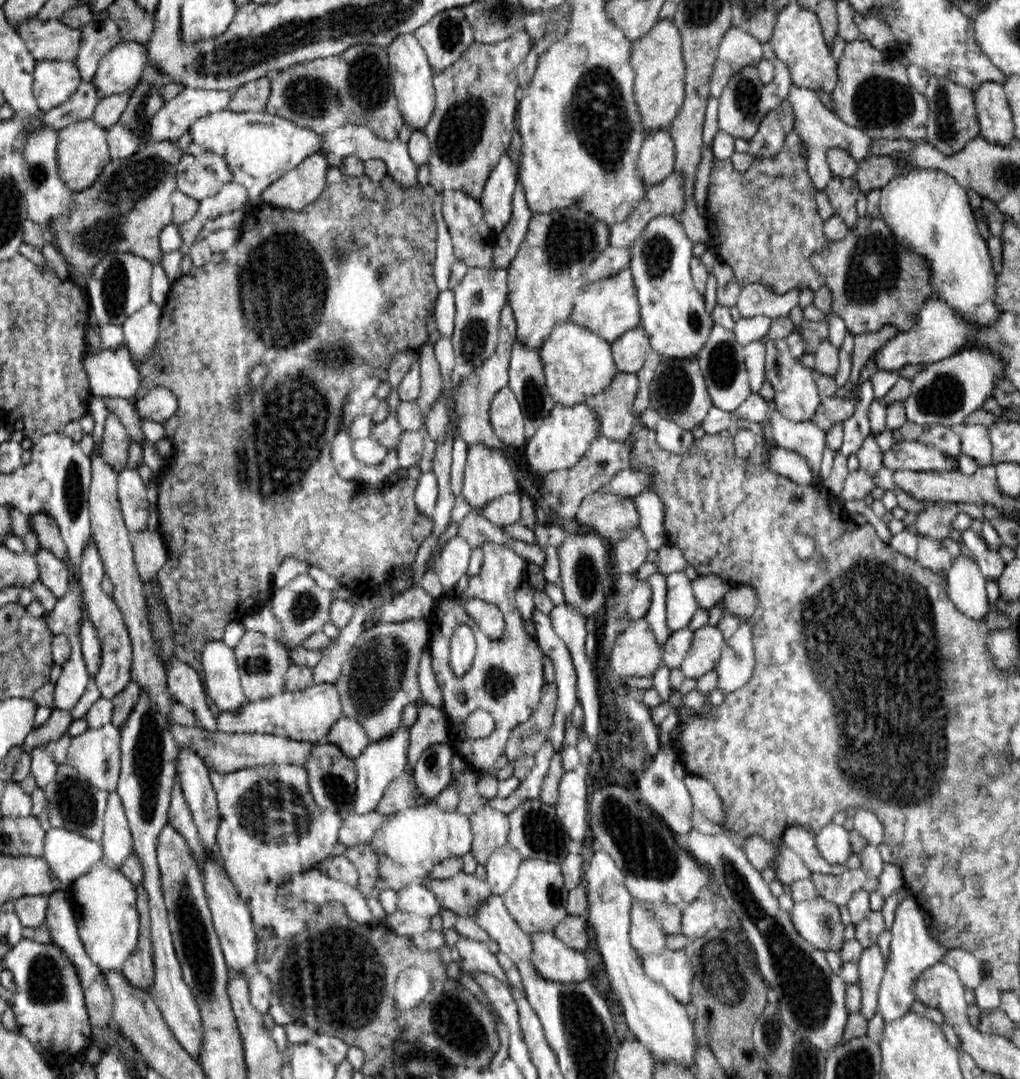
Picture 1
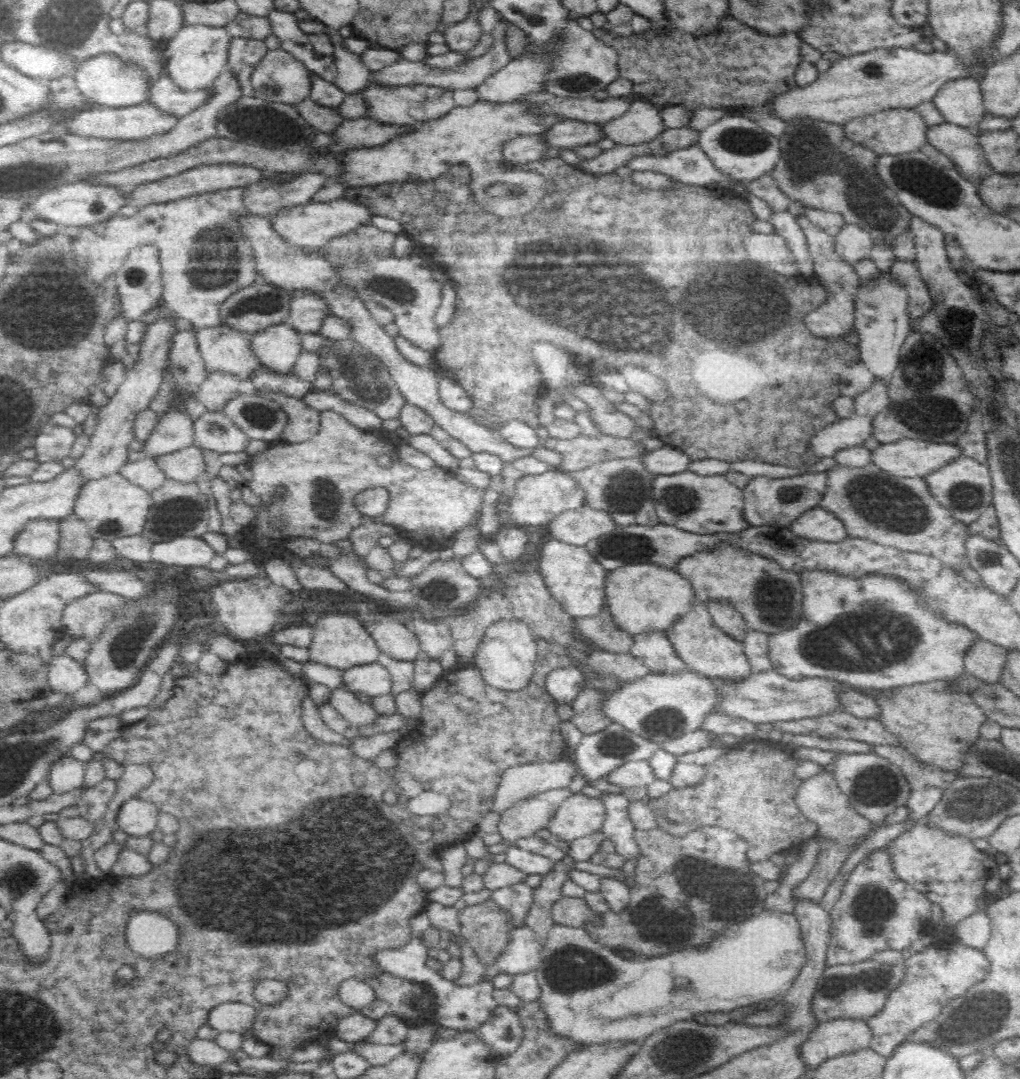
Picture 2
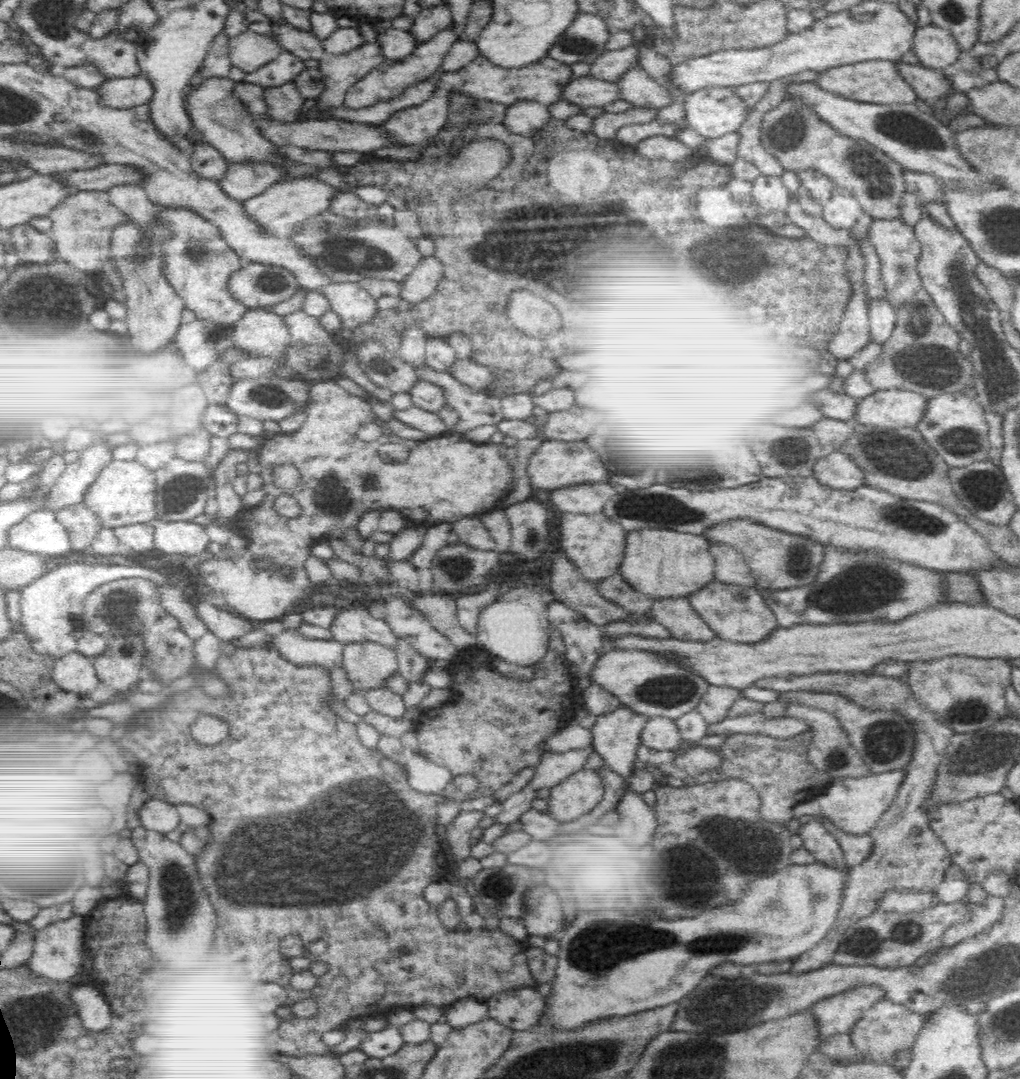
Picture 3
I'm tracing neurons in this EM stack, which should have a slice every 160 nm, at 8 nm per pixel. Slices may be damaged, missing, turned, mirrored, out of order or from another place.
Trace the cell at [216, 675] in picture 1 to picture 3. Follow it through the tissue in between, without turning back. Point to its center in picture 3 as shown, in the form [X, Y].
[283, 208]

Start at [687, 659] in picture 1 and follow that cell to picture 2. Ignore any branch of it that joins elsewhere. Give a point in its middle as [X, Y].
[359, 715]

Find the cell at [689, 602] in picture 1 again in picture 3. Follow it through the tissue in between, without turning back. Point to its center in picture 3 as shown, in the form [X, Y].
[368, 665]

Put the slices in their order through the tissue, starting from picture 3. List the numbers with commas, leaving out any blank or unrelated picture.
3, 2, 1

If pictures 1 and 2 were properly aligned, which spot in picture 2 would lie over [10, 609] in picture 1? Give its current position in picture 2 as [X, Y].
[444, 8]

